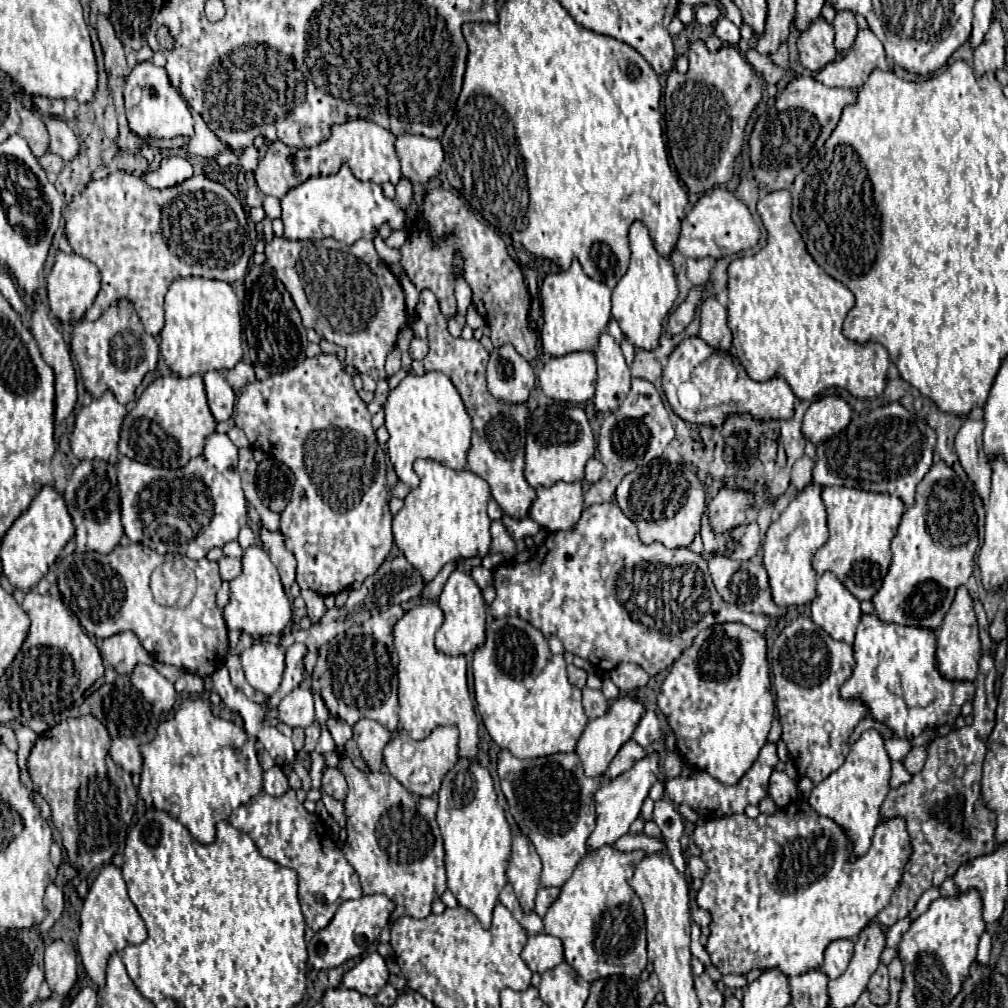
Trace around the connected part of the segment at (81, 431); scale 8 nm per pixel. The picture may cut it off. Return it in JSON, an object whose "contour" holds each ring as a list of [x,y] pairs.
{"contour":[[[104,392],[102,398],[92,400],[76,414],[76,426],[70,438],[70,448],[78,460],[104,460],[108,464],[118,462],[118,434],[126,408],[116,402],[112,392]]]}

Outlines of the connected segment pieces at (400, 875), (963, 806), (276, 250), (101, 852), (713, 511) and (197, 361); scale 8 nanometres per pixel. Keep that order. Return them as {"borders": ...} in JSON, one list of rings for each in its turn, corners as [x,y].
{"borders":[[[[330,716],[328,730],[342,756],[340,770],[348,782],[348,796],[344,800],[348,838],[342,852],[360,876],[362,894],[386,894],[396,904],[392,920],[396,916],[428,916],[432,900],[440,898],[446,890],[444,844],[436,822],[438,798],[420,798],[408,792],[386,770],[372,774],[354,768],[344,756],[344,744],[352,738],[352,728]]],[[[984,652],[980,656],[980,668],[974,680],[974,722],[970,726],[952,730],[942,738],[936,738],[928,746],[928,756],[922,772],[914,774],[910,782],[890,790],[884,804],[880,806],[880,822],[888,822],[896,816],[906,820],[912,854],[904,866],[900,884],[892,892],[890,904],[876,914],[876,918],[872,920],[874,924],[880,924],[884,928],[894,926],[900,918],[908,916],[916,900],[928,888],[940,886],[946,878],[954,876],[964,862],[994,852],[994,816],[992,812],[988,812],[980,792],[986,744],[996,718],[994,678],[994,658]]],[[[276,238],[266,244],[268,264],[290,292],[306,330],[314,328],[320,338],[346,350],[346,364],[372,376],[386,378],[384,362],[396,346],[400,328],[406,324],[404,292],[388,264],[380,260],[372,240],[342,244],[324,238],[320,248],[312,242],[290,242]]],[[[80,716],[48,728],[28,756],[28,772],[34,790],[50,804],[52,822],[62,836],[70,860],[76,862],[80,876],[112,862],[128,828],[122,818],[120,798],[124,796],[134,806],[136,788],[130,774],[110,758],[110,736],[104,724],[94,716]]],[[[722,488],[708,504],[708,520],[714,534],[724,534],[744,522],[746,508],[752,502],[752,494],[742,490]]],[[[182,278],[170,286],[164,310],[166,326],[160,334],[160,354],[176,376],[188,378],[208,370],[232,370],[242,360],[240,302],[226,282]]]]}

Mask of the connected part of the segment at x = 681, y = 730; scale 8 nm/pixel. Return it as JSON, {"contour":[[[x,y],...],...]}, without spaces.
{"contour":[[[716,624],[712,628],[702,630],[694,638],[692,646],[686,648],[682,652],[682,656],[672,664],[672,668],[670,668],[666,680],[662,682],[662,688],[658,692],[658,708],[666,716],[670,728],[676,734],[676,752],[680,754],[682,762],[686,766],[690,766],[692,770],[708,772],[712,778],[716,778],[718,782],[722,782],[726,786],[734,786],[750,770],[750,766],[756,762],[760,748],[766,744],[766,736],[768,736],[770,726],[772,726],[772,720],[774,720],[774,698],[772,698],[772,692],[770,692],[770,668],[768,668],[768,658],[766,658],[766,640],[764,640],[764,636],[760,636],[758,632],[752,632],[744,624]]]}

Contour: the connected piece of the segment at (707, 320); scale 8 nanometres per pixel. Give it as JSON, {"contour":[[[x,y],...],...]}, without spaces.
{"contour":[[[708,298],[702,304],[702,312],[700,312],[700,338],[720,350],[720,352],[730,352],[730,344],[732,344],[732,334],[728,330],[726,324],[726,310],[718,304],[718,300]]]}

